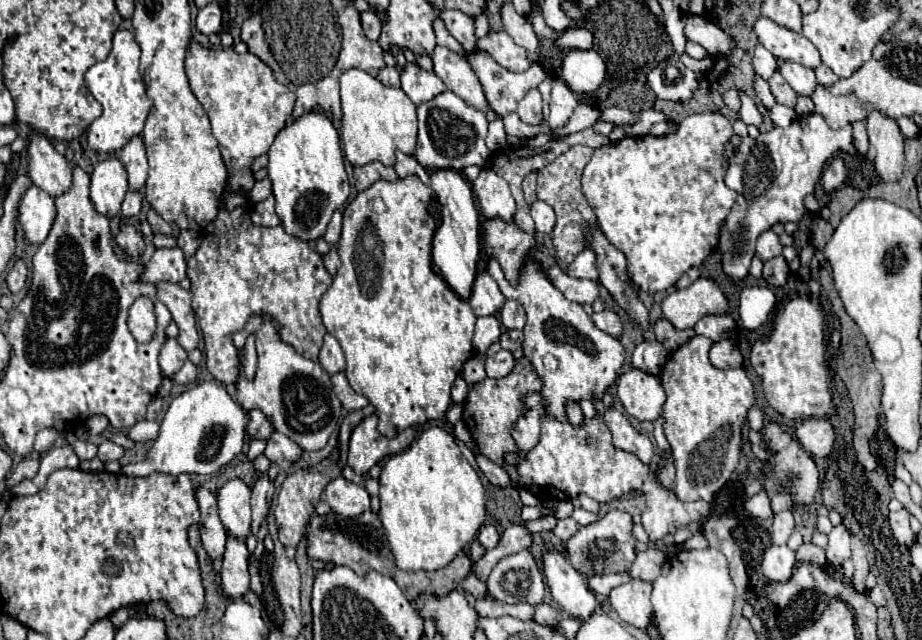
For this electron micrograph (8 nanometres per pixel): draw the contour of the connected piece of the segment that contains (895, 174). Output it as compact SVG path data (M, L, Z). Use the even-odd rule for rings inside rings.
M872 111L866 119L870 143L876 149L874 167L882 181L898 181L904 169L904 141L898 123L880 111Z

